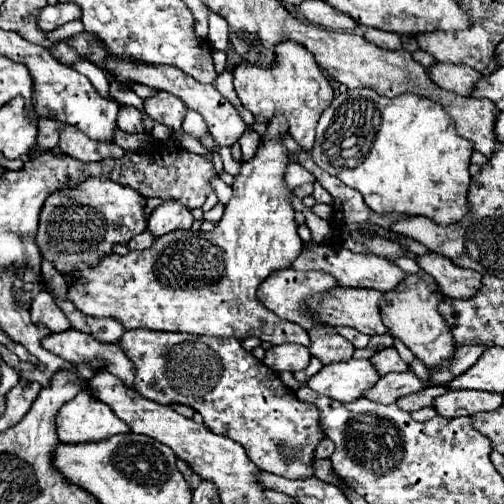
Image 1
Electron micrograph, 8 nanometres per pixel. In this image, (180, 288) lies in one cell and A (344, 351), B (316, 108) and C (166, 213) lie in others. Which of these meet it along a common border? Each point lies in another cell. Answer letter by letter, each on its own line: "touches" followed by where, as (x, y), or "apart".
A: touches (309, 338)
B: touches (283, 118)
C: touches (173, 231)

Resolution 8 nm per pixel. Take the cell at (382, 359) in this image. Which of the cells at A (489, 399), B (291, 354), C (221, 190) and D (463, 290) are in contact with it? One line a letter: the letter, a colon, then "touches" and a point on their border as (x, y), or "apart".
A: apart
B: apart
C: apart
D: apart

